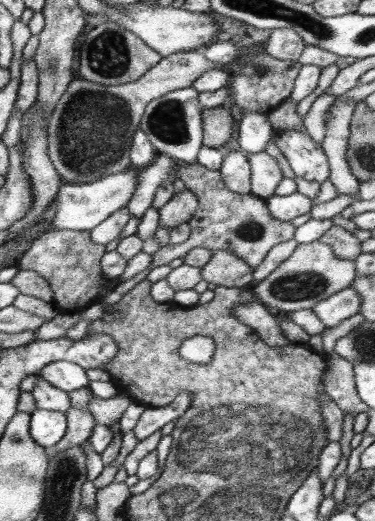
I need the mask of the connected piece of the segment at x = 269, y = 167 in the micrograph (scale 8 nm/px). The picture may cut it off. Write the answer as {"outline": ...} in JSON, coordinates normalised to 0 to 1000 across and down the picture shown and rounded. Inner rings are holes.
{"outline":[[[707,290],[688,296],[653,296],[669,321],[667,372],[704,384],[731,376],[741,353],[757,342],[741,311]]]}

